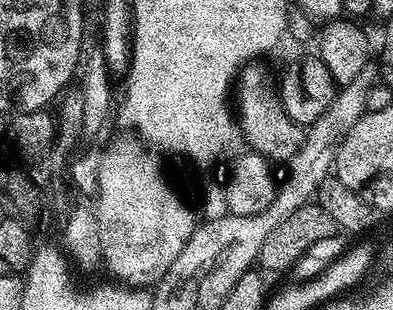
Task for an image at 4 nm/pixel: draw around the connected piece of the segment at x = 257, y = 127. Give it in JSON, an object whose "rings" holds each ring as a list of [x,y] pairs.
{"rings":[[[248,63],[243,66],[237,77],[237,88],[233,97],[234,100],[235,97],[239,100],[237,129],[241,137],[251,144],[248,146],[272,163],[290,162],[291,156],[301,147],[305,129],[289,116],[273,81],[271,85],[270,75],[259,66],[259,63]]]}

